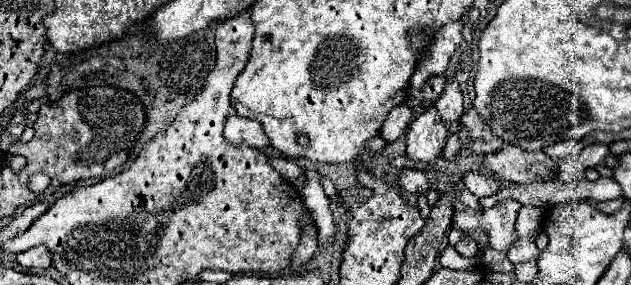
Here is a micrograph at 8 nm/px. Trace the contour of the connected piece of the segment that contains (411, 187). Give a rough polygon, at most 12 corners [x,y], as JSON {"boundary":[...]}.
{"boundary":[[402,169],[398,187],[422,195],[430,189],[422,171]]}

